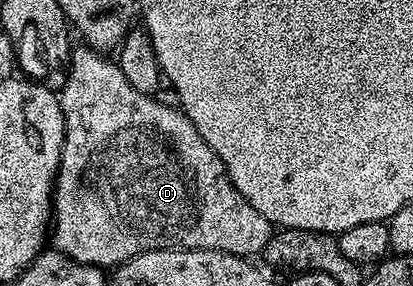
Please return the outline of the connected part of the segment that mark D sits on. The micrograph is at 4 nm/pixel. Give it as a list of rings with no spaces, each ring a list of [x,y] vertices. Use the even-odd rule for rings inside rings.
[[[78,44],[70,51],[68,59],[70,71],[66,74],[66,83],[60,89],[60,101],[62,115],[64,116],[64,144],[62,155],[58,165],[58,175],[54,178],[54,193],[52,195],[52,246],[61,254],[66,254],[72,260],[76,260],[85,266],[97,266],[99,268],[118,268],[123,262],[132,260],[149,250],[219,250],[225,254],[240,254],[243,256],[261,255],[262,249],[268,244],[268,240],[276,233],[275,227],[244,196],[240,196],[238,189],[227,176],[224,164],[220,156],[206,143],[204,136],[196,132],[192,120],[182,113],[177,105],[165,106],[157,102],[157,97],[136,92],[128,84],[124,72],[118,70],[117,61],[105,53],[92,50],[85,44]]]

